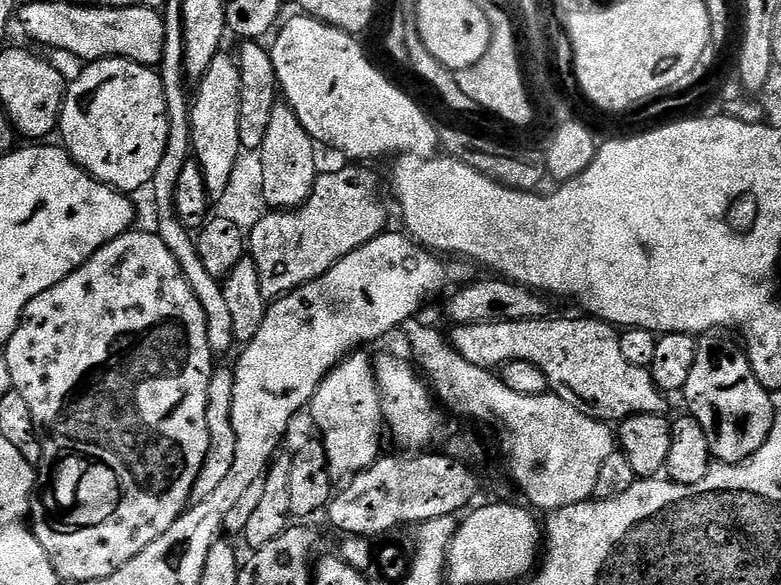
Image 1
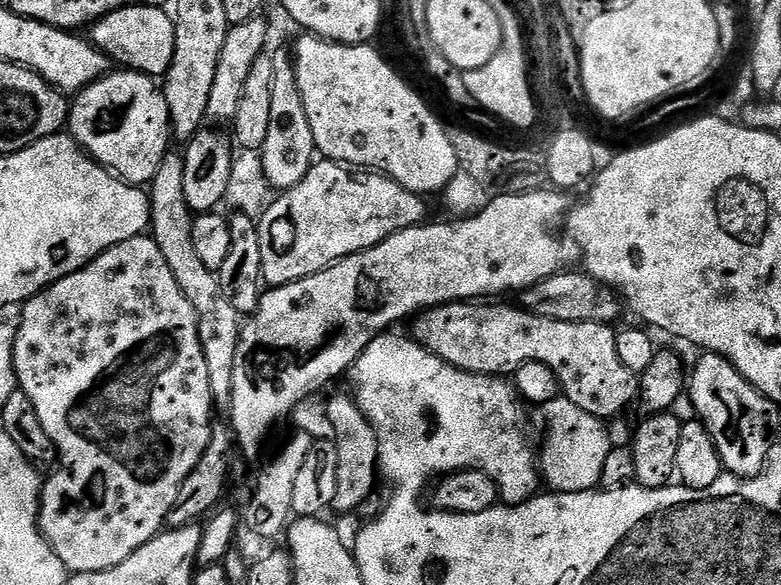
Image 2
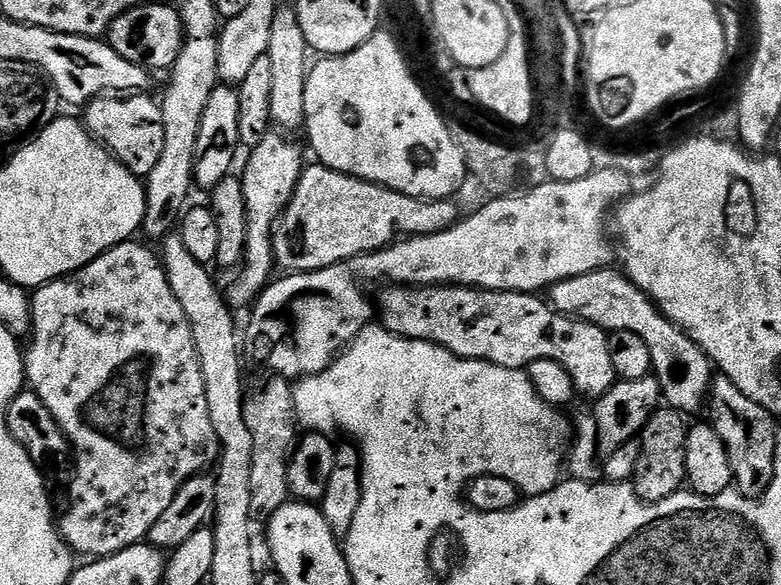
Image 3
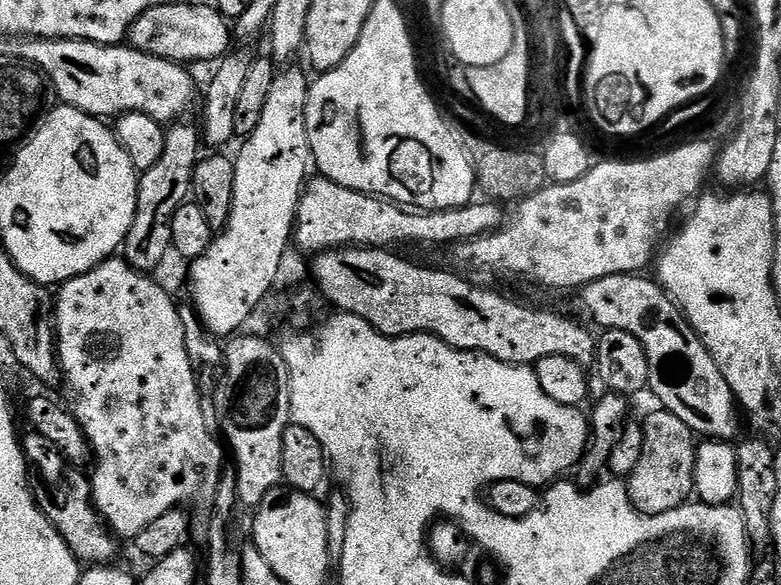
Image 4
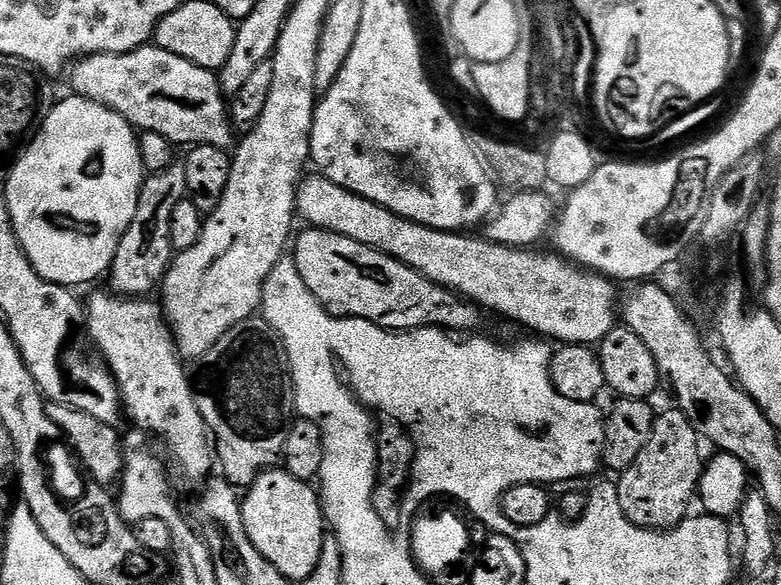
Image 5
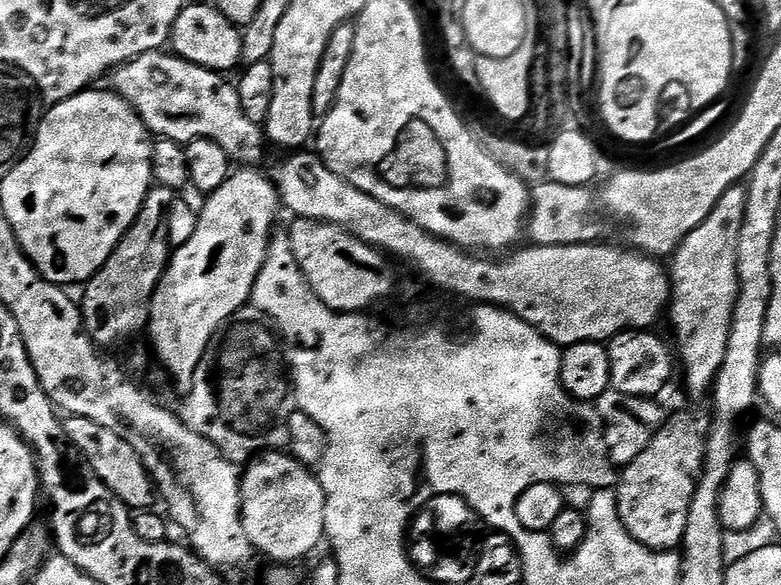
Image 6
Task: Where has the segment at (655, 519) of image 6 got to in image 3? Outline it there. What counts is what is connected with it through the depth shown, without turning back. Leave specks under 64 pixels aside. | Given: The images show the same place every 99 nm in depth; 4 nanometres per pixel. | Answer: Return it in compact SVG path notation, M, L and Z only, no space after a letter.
M662 406L646 422L638 439L642 446L642 454L638 458L638 470L634 477L636 495L646 504L656 504L660 500L670 498L685 487L686 474L686 438L689 425L684 424L685 417L676 409Z

